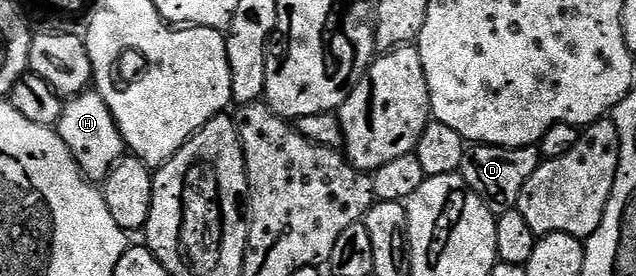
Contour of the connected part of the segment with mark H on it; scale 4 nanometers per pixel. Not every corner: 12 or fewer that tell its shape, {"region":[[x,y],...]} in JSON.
{"region":[[96,89],[62,105],[55,129],[77,167],[104,183],[127,147]]}

